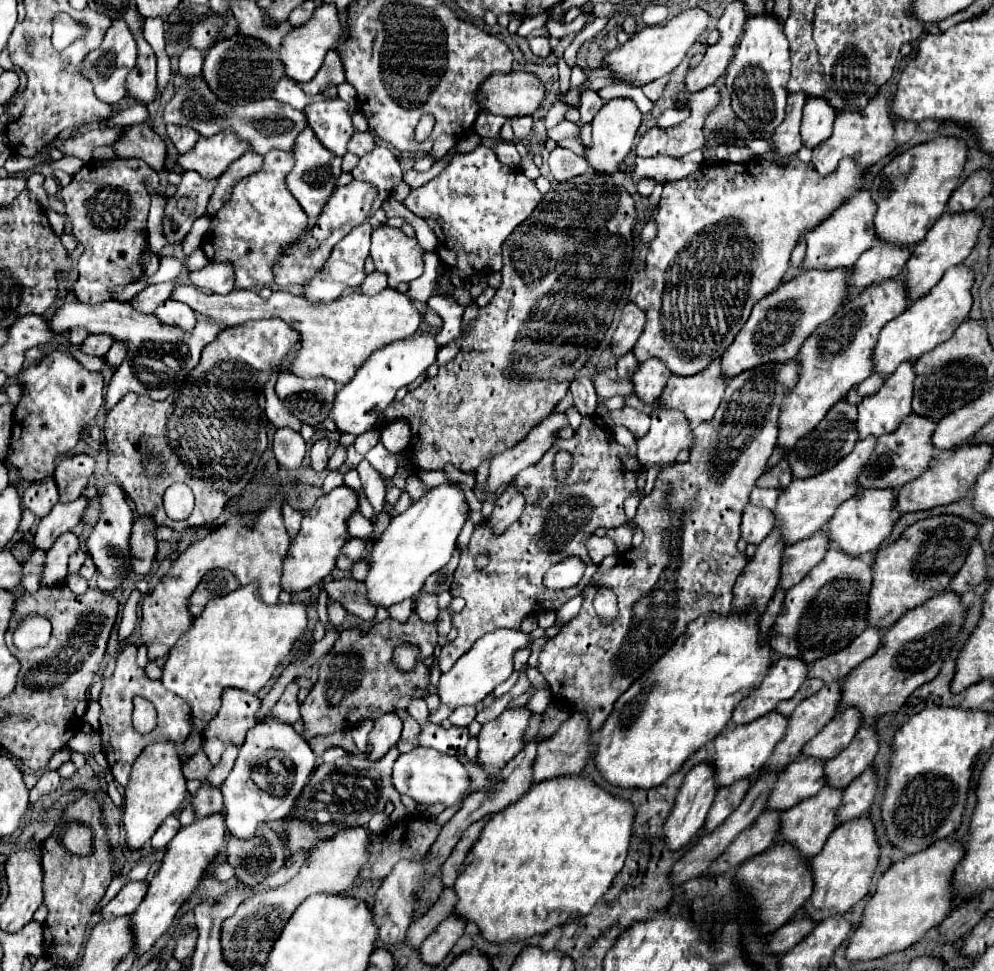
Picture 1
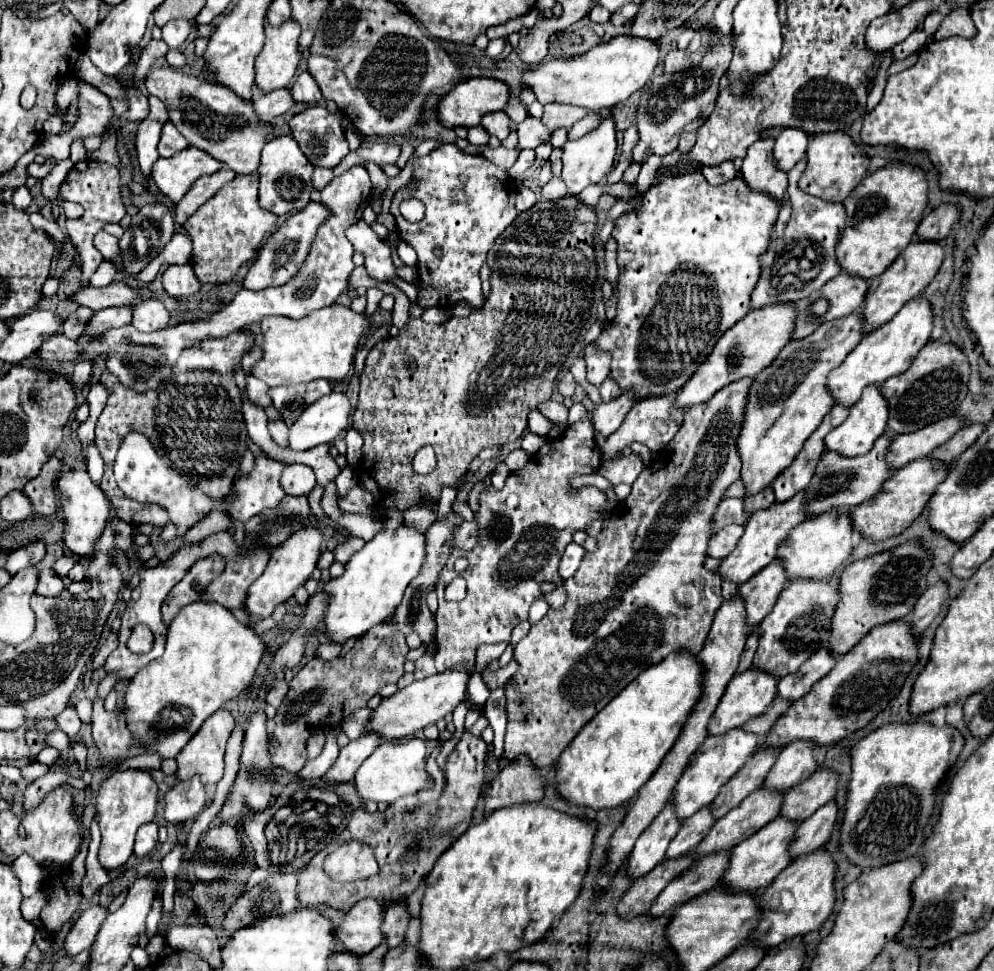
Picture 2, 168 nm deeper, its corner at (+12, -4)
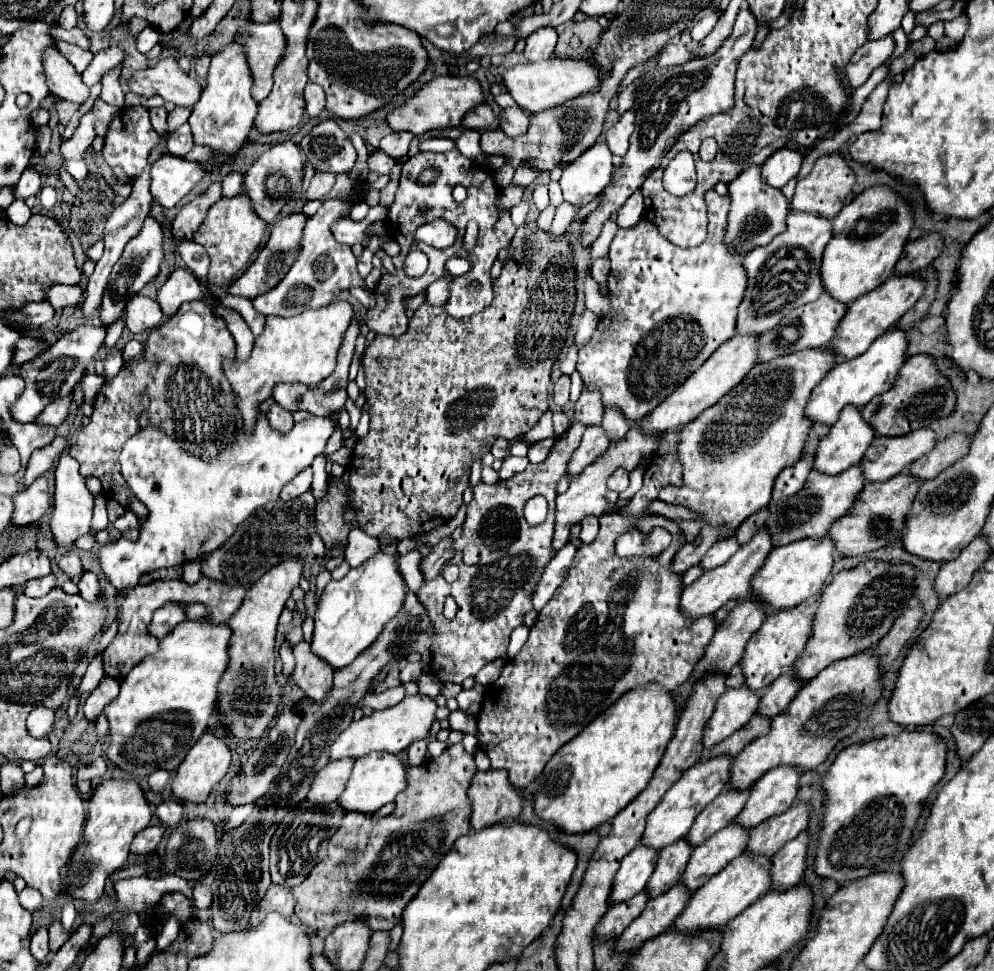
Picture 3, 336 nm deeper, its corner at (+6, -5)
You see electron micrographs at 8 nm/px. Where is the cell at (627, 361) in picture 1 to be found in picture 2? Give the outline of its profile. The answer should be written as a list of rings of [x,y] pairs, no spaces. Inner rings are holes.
[[[609,377],[605,379],[605,383],[601,385],[601,399],[603,401],[611,401],[611,399],[615,399],[615,397],[619,397],[621,395],[621,389],[617,387],[617,383],[613,383]]]

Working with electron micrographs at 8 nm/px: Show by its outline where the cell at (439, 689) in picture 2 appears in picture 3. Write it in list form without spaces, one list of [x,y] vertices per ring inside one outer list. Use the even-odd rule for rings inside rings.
[[[405,696],[397,706],[381,710],[381,712],[373,712],[371,716],[363,716],[361,720],[353,720],[339,736],[337,740],[331,744],[329,750],[329,758],[331,760],[341,760],[341,758],[361,758],[369,752],[391,752],[391,754],[399,754],[403,750],[409,748],[411,742],[421,740],[429,734],[431,722],[435,720],[435,710],[437,704],[433,698],[425,698],[425,696]]]

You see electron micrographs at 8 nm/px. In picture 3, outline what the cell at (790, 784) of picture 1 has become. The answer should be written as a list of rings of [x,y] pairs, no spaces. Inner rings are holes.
[[[729,824],[727,828],[719,830],[717,836],[711,836],[707,844],[697,846],[691,852],[693,856],[689,858],[687,868],[681,876],[683,886],[691,888],[691,892],[701,888],[711,876],[721,872],[733,858],[737,858],[745,850],[747,836],[749,830],[737,824]]]

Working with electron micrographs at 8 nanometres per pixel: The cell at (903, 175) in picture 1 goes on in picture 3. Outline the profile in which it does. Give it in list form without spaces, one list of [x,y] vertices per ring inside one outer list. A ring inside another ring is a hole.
[[[875,186],[857,194],[839,212],[839,216],[833,218],[833,238],[823,250],[821,266],[825,292],[837,302],[849,304],[865,292],[871,292],[873,288],[883,284],[893,274],[893,268],[903,254],[911,228],[911,206],[905,204],[889,188]]]

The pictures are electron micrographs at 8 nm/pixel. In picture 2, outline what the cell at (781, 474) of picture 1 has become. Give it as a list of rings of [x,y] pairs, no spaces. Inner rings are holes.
[[[767,485],[763,491],[755,493],[755,495],[747,495],[745,497],[745,509],[749,513],[755,513],[757,509],[763,509],[763,507],[769,507],[769,503],[775,501],[775,495],[773,495],[773,489],[771,485]]]

